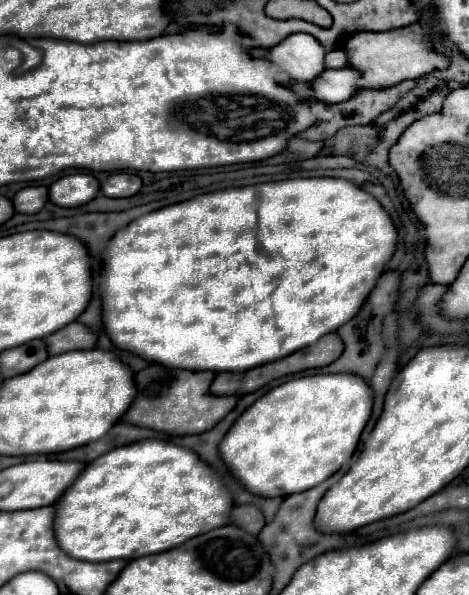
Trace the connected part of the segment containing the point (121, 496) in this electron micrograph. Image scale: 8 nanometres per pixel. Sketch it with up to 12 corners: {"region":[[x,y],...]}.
{"region":[[160,439],[56,501],[74,559],[138,559],[230,525],[232,493]]}

